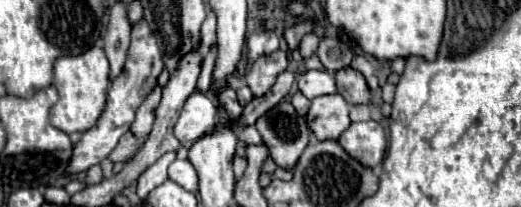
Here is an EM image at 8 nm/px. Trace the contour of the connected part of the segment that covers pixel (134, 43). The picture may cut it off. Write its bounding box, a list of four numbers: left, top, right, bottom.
[67,19,163,173]

